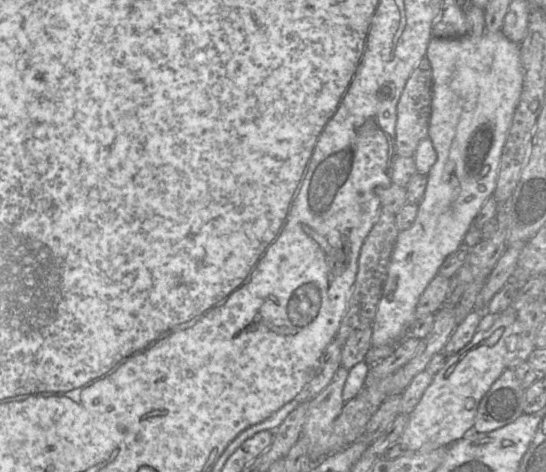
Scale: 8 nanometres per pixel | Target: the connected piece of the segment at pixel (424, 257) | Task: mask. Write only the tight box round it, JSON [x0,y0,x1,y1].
[371,32,523,347]

